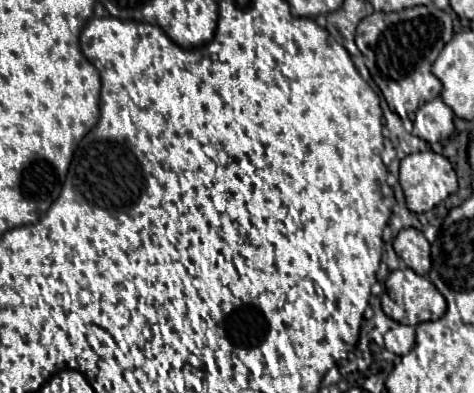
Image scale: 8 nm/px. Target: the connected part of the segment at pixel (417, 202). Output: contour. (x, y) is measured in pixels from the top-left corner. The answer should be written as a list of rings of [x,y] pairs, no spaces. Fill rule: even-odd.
[[[417,152],[417,154],[409,154],[401,160],[401,176],[399,176],[399,184],[403,188],[405,194],[405,202],[407,208],[415,214],[421,212],[429,212],[433,206],[437,206],[439,202],[443,202],[449,194],[457,192],[457,176],[455,170],[451,166],[451,162],[435,152]]]

